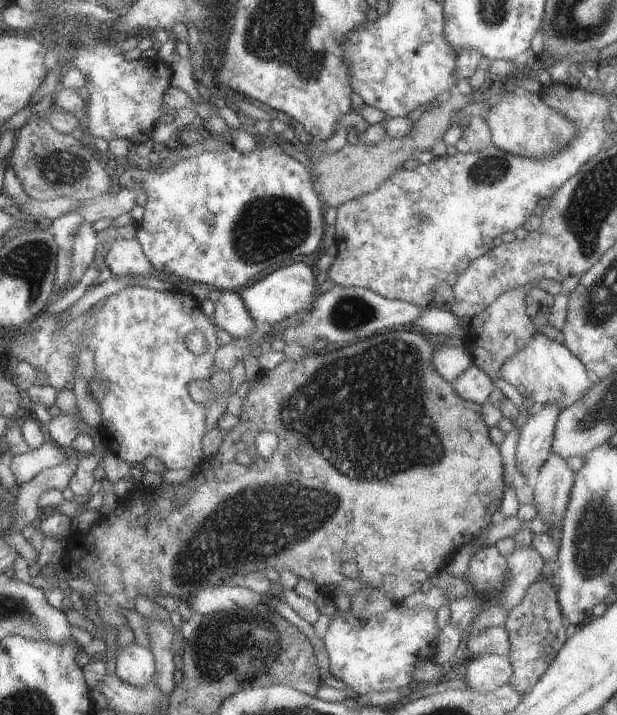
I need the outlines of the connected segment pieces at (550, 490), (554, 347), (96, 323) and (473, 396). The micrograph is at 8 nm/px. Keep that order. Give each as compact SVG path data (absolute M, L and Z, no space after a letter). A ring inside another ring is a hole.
M551 452L539 468L533 490L533 504L539 510L539 518L551 522L553 526L563 520L573 480L575 472L569 470L565 458Z
M535 328L527 344L519 348L509 360L505 360L497 374L501 382L507 382L509 388L515 388L517 394L533 400L537 406L557 402L561 408L567 408L593 384L593 378L589 372L585 372L585 366L563 344L547 338L543 328Z
M125 286L123 290L99 300L95 306L83 310L79 316L69 318L67 310L59 314L49 314L47 310L33 318L29 324L21 326L19 336L7 346L7 354L19 362L29 362L37 370L41 368L57 368L67 360L79 356L83 350L93 352L95 374L89 382L87 394L95 402L101 412L103 424L99 426L101 442L113 452L117 458L127 462L129 466L139 466L147 458L157 458L165 464L167 470L191 470L195 472L205 456L201 452L201 438L205 436L205 412L201 404L191 400L185 392L185 386L191 380L207 380L209 370L215 362L215 352L221 348L215 340L213 322L201 314L201 304L195 302L189 294L177 292L157 292L143 286ZM191 332L201 332L207 348L203 354L193 354L185 346L185 338Z
M469 366L467 370L463 370L457 378L449 382L449 386L459 394L461 400L477 406L481 406L487 400L489 392L495 388L491 378L477 366Z

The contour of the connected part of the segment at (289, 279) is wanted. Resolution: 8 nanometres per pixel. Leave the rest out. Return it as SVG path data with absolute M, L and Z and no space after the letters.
M299 262L299 264L289 264L283 266L271 274L267 274L265 278L245 286L243 290L239 290L237 294L241 296L245 308L251 312L251 318L259 324L259 326L275 326L279 322L283 322L285 318L305 310L305 306L313 304L317 300L315 290L317 290L317 278L313 276L313 270Z

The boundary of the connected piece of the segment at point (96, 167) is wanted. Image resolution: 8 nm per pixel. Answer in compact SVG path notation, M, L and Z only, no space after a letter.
M33 116L27 120L27 124L15 130L13 148L7 160L29 200L47 202L67 196L81 202L91 202L109 194L109 188L115 186L111 170L97 160L97 154L79 146L71 134L59 134L47 122L33 120Z

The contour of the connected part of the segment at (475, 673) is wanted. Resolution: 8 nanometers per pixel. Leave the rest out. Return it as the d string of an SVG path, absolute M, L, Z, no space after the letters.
M485 654L475 660L467 662L467 672L465 672L465 682L469 690L475 692L491 692L511 680L511 664L509 656L497 656L497 654Z

